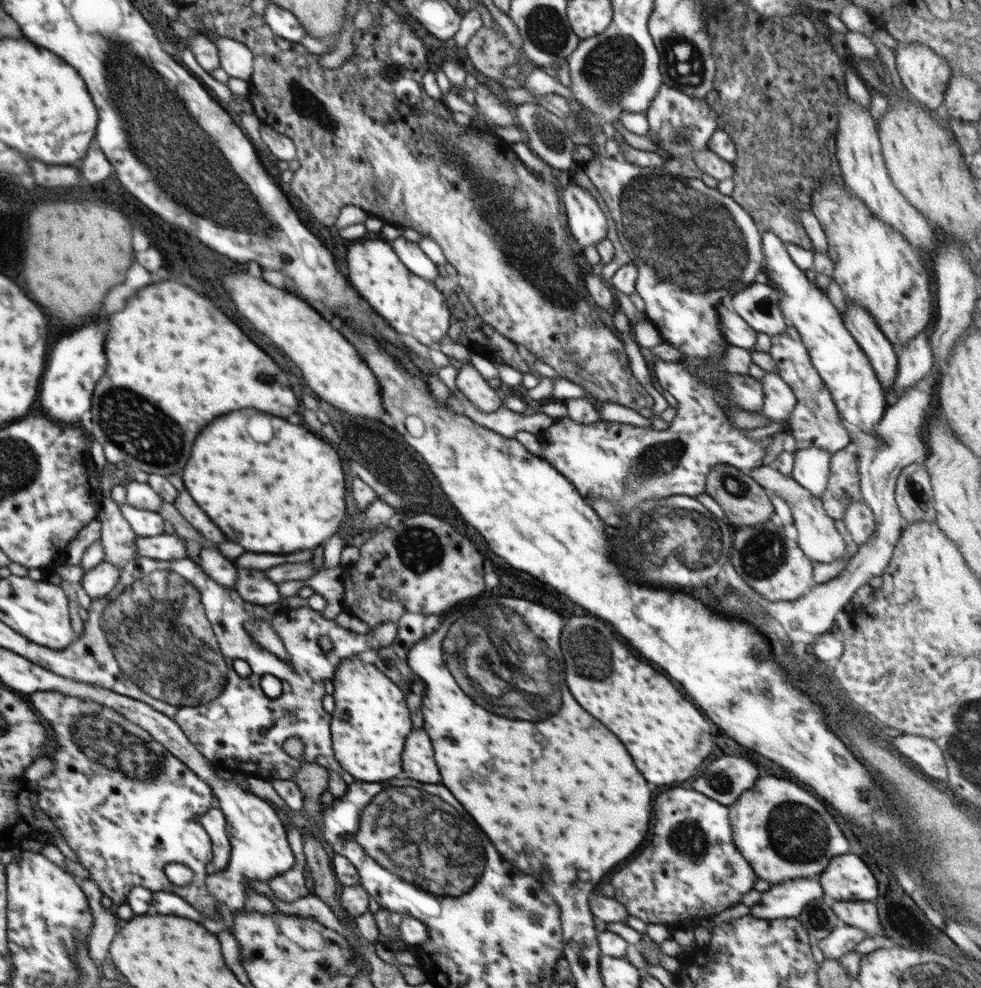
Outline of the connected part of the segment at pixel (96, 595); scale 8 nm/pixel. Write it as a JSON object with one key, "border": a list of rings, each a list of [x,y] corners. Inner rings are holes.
{"border":[[[103,561],[84,572],[79,584],[91,600],[100,599],[114,590],[121,570],[120,566]]]}

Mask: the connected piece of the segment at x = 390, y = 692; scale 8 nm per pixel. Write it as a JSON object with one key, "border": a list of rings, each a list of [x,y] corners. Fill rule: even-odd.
{"border":[[[358,657],[342,659],[337,664],[337,669],[333,673],[334,700],[336,700],[336,710],[332,714],[332,748],[334,756],[340,762],[340,766],[348,774],[352,774],[356,781],[383,782],[396,778],[402,772],[402,748],[404,740],[412,730],[412,720],[410,712],[404,700],[404,694],[396,684],[388,678],[374,663],[364,663]]]}

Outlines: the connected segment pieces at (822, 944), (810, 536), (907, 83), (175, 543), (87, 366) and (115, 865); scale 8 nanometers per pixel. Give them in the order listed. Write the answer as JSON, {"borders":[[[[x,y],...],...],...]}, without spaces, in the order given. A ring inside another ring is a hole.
{"borders":[[[[844,925],[832,931],[832,933],[818,941],[818,947],[823,951],[824,959],[832,959],[838,961],[844,954],[855,951],[858,944],[868,937],[864,931],[854,926]]],[[[763,465],[760,468],[752,469],[749,476],[752,476],[752,479],[764,490],[772,491],[774,494],[785,498],[788,506],[791,506],[790,511],[792,511],[794,526],[798,531],[797,543],[808,560],[830,564],[837,562],[837,560],[843,560],[847,556],[847,544],[834,527],[835,520],[828,517],[824,511],[821,497],[814,496],[792,478],[778,472],[774,465]]],[[[920,43],[900,44],[892,50],[896,59],[896,72],[900,76],[900,82],[905,87],[905,92],[913,100],[917,100],[928,109],[937,109],[943,105],[944,95],[948,90],[949,80],[953,77],[951,66],[946,58]]],[[[162,533],[158,536],[137,537],[138,556],[154,560],[180,560],[187,558],[185,539],[176,534]]],[[[98,322],[84,325],[72,336],[66,334],[54,344],[54,352],[48,356],[48,364],[40,382],[40,406],[46,416],[56,423],[64,425],[80,425],[84,412],[91,410],[92,395],[98,380],[106,370],[107,358],[104,356],[104,334]]],[[[40,690],[27,699],[43,720],[44,728],[48,728],[51,746],[47,747],[47,757],[55,768],[53,775],[38,781],[39,808],[51,818],[82,866],[88,869],[89,879],[118,906],[126,902],[132,888],[143,886],[153,893],[174,892],[200,912],[212,916],[216,912],[216,899],[207,889],[205,878],[208,875],[206,864],[213,861],[213,848],[200,821],[201,816],[212,808],[211,786],[152,739],[150,733],[103,704],[68,696],[59,690]],[[124,736],[130,738],[130,744],[124,742]],[[172,863],[191,869],[194,876],[189,883],[178,886],[167,877],[165,866]]]]}

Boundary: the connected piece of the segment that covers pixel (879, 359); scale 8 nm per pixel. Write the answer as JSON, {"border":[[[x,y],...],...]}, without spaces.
{"border":[[[847,299],[846,303],[844,326],[866,353],[882,388],[891,390],[898,372],[898,354],[893,344],[859,304],[851,304]]]}

